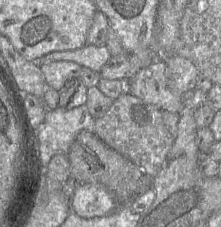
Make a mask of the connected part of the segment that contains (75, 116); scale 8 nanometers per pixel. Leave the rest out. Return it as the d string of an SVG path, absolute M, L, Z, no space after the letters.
M85 105L46 111L43 123L35 131L41 167L47 166L55 154L67 154L80 131L94 132L94 123Z

